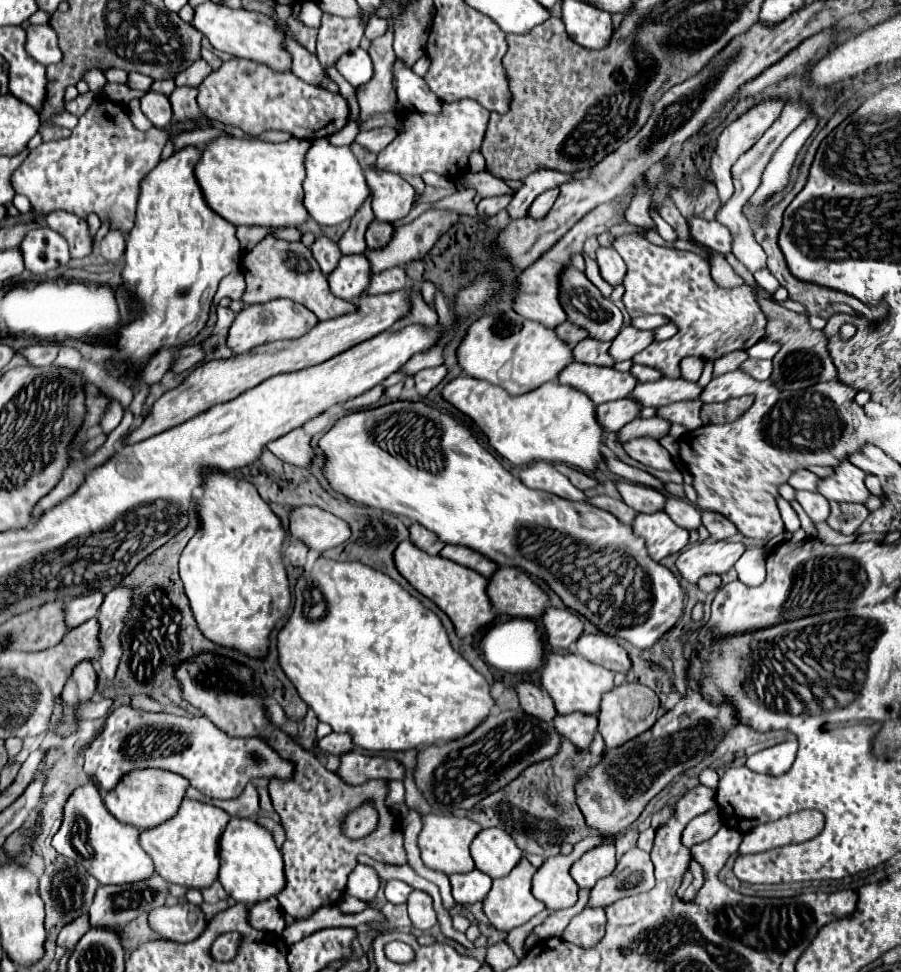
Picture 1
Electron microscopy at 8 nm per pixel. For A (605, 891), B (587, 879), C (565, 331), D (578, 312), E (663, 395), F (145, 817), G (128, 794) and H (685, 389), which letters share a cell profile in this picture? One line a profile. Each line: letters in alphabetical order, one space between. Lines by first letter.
A
B
C
D
E H
F G

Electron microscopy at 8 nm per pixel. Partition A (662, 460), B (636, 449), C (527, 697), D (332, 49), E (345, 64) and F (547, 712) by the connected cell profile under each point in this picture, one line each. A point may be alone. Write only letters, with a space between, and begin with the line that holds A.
A B
C F
D
E

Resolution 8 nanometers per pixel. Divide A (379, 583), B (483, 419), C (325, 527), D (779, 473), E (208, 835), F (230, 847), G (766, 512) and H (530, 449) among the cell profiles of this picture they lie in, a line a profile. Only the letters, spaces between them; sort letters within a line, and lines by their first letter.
A
B H
C
D G
E
F

